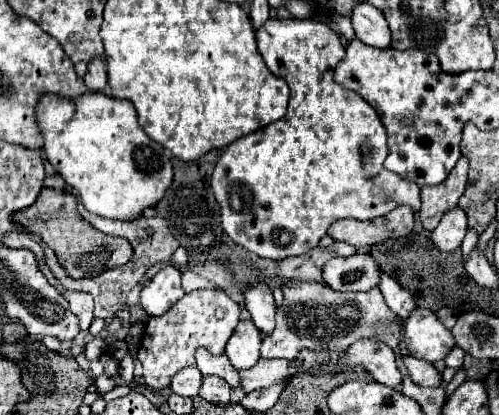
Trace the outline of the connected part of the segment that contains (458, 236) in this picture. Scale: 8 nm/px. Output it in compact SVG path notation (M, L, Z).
M456 206L454 210L448 210L442 220L438 222L438 226L432 232L432 242L436 248L444 250L444 252L452 252L454 248L458 248L464 240L466 234L466 214L462 214L462 208Z

